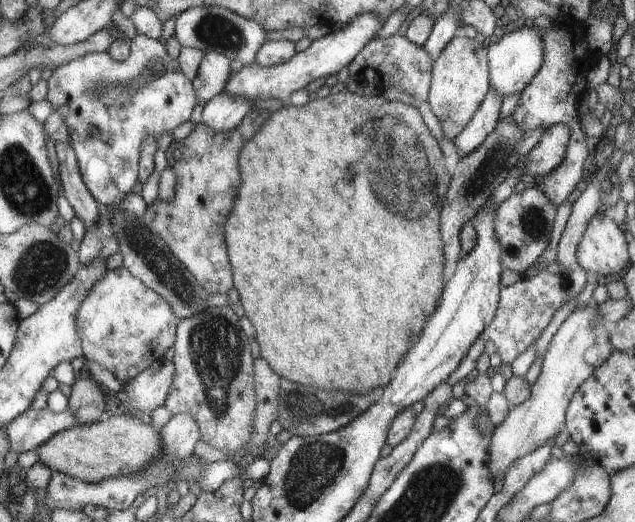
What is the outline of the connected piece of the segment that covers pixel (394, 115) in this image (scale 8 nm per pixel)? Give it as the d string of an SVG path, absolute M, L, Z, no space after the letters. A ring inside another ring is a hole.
M350 87L325 98L311 98L305 106L284 106L270 113L270 117L261 125L252 141L240 150L240 173L245 178L245 186L240 186L235 204L237 210L232 210L227 220L228 257L233 260L233 270L237 270L240 304L255 326L255 338L259 343L261 356L282 379L298 385L362 395L369 394L377 387L384 388L395 376L404 354L420 336L428 319L435 312L443 286L446 286L446 282L443 282L443 262L446 260L443 260L441 250L444 241L439 236L439 214L441 204L446 200L445 190L451 174L445 166L445 156L439 148L439 142L423 122L417 108L407 108L403 103L387 101L382 95L361 93ZM433 170L439 180L437 190L443 192L443 196L439 196L439 206L431 210L431 188L435 184Z

